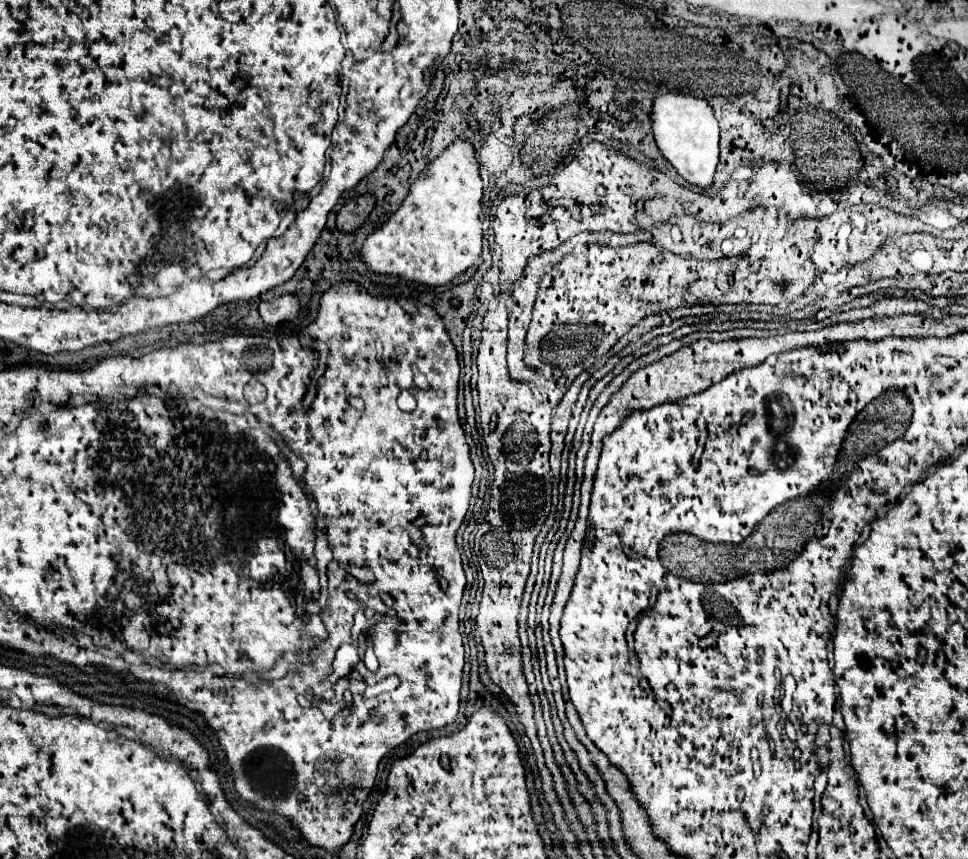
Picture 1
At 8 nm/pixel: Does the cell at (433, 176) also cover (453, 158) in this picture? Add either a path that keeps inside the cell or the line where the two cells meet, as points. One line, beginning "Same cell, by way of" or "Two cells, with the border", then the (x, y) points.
Same cell, by way of (443, 169)

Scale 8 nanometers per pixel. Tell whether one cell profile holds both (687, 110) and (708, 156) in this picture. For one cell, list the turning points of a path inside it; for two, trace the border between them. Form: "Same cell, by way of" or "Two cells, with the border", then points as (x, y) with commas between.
Same cell, by way of (691, 133)

